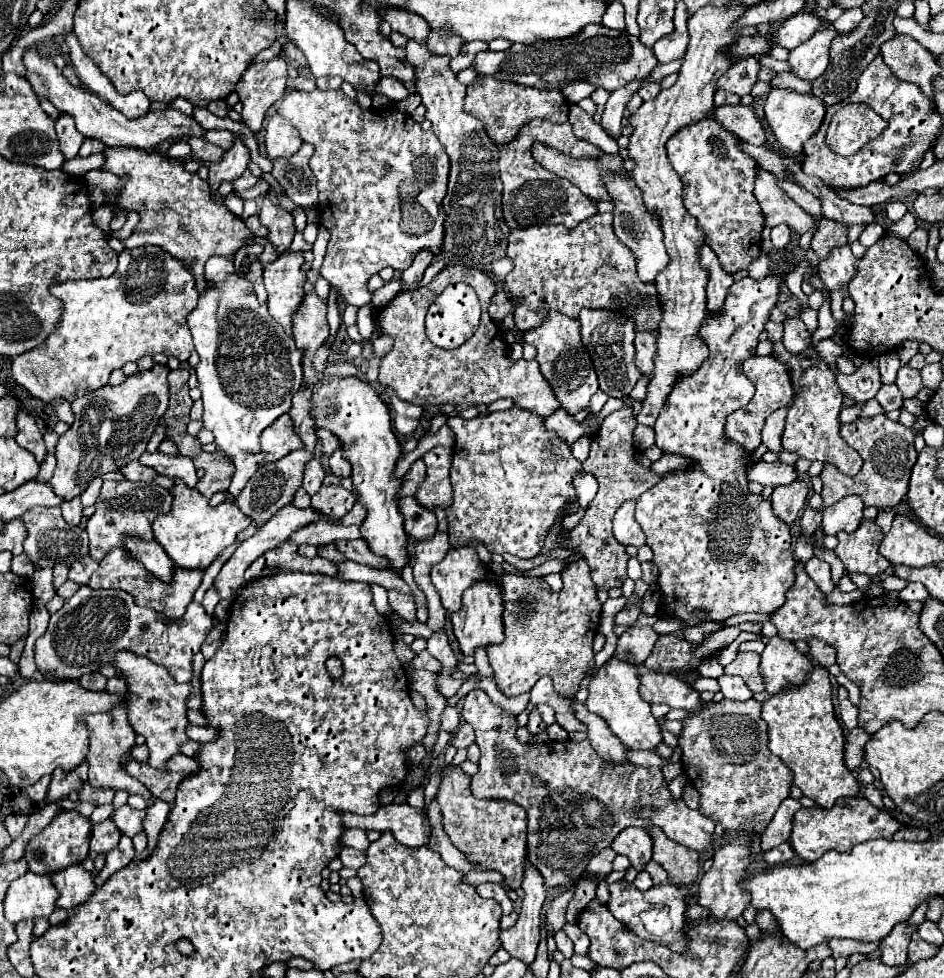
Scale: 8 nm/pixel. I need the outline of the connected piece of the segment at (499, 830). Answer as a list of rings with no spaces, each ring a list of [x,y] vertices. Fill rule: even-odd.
[[[450,767],[438,789],[438,805],[444,817],[444,829],[470,863],[476,863],[480,871],[502,873],[510,889],[518,889],[524,877],[526,863],[526,813],[516,803],[484,801],[470,793],[470,775],[460,767]]]

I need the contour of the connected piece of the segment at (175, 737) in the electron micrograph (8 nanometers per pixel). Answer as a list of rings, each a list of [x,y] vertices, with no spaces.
[[[116,651],[112,659],[112,667],[116,669],[116,677],[124,679],[128,685],[128,701],[126,701],[126,711],[128,711],[128,723],[132,729],[146,739],[146,745],[150,749],[148,763],[152,767],[164,767],[166,759],[170,759],[174,753],[180,751],[180,745],[188,739],[186,737],[186,699],[190,693],[190,683],[182,685],[176,683],[164,667],[152,663],[146,657],[134,655],[130,651]]]

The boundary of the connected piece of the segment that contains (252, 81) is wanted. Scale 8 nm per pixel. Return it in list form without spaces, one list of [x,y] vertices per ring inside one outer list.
[[[274,57],[268,63],[254,63],[244,73],[236,87],[236,93],[244,105],[242,121],[252,133],[258,133],[266,111],[284,97],[288,65],[282,57]]]

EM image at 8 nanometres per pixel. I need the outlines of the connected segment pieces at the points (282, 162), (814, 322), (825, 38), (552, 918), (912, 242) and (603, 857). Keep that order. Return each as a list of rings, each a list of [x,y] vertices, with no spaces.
[[[304,143],[300,151],[292,155],[292,159],[278,159],[274,163],[272,175],[296,205],[316,209],[318,205],[316,179],[308,167],[312,153],[314,153],[314,147],[310,143]]]
[[[803,309],[800,312],[800,318],[807,326],[808,331],[812,334],[818,327],[818,311],[814,309]]]
[[[832,23],[826,27],[818,27],[816,33],[806,43],[790,51],[788,63],[792,65],[792,73],[806,81],[820,77],[828,67],[830,43],[838,35],[840,31]]]
[[[572,885],[572,889],[566,889],[564,893],[556,897],[552,901],[550,909],[546,911],[546,931],[548,931],[548,935],[554,935],[556,931],[560,931],[564,927],[564,923],[566,923],[565,913],[568,903],[572,899],[572,893],[574,893],[574,885]]]
[[[920,225],[908,239],[908,245],[918,253],[918,255],[924,255],[926,253],[926,247],[928,247],[928,229],[926,225]]]
[[[606,847],[602,849],[596,857],[592,857],[592,861],[588,863],[588,875],[594,875],[594,877],[606,877],[608,873],[612,873],[612,861],[614,861],[616,853]]]

